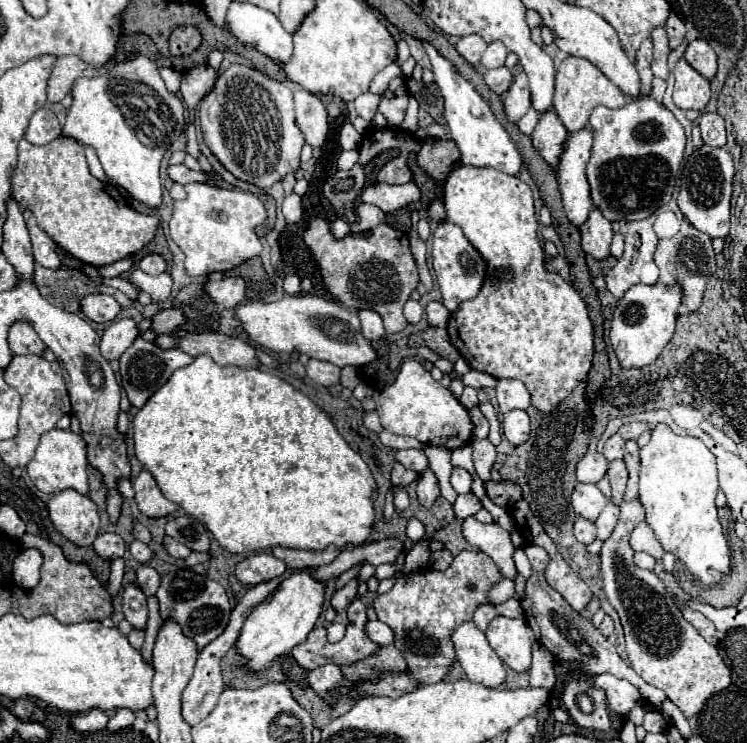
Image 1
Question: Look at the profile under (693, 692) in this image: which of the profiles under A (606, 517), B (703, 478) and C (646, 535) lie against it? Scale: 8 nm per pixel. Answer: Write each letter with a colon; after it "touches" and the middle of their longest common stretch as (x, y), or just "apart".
A: touches (616, 524)
B: touches (643, 508)
C: touches (630, 535)

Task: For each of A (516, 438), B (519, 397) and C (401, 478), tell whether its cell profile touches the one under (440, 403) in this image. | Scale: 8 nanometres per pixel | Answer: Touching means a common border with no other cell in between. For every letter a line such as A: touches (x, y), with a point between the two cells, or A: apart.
A: apart
B: apart
C: apart

